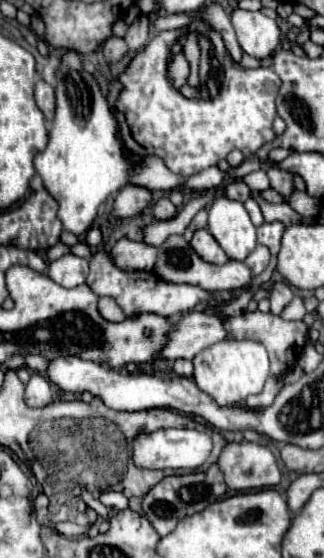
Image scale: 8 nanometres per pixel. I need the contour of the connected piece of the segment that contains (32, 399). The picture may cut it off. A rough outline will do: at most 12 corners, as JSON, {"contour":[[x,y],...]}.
{"contour":[[35,372],[27,384],[25,402],[47,406],[53,396],[47,378]]}

